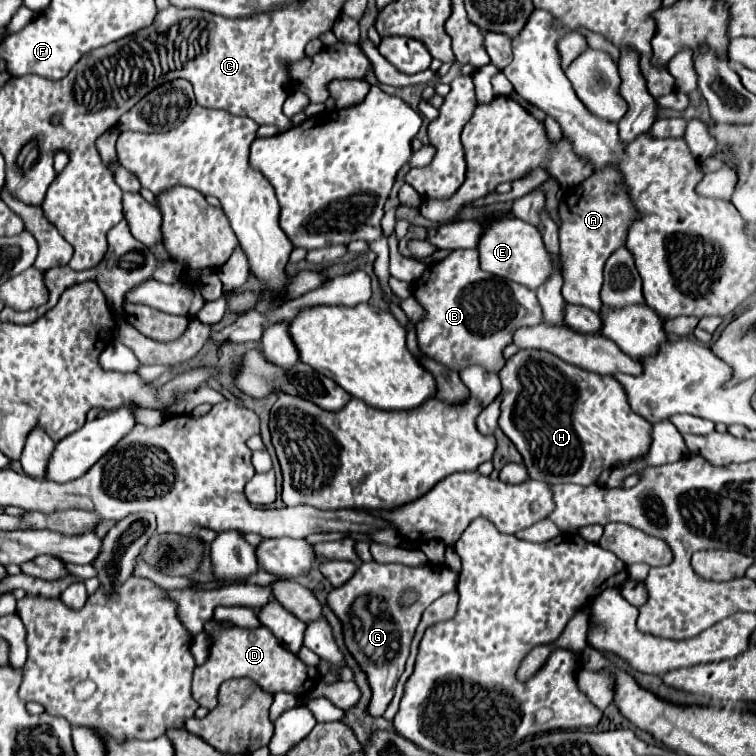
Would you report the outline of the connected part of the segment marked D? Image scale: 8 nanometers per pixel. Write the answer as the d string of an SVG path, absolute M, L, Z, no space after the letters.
M207 620L205 622L205 632L211 638L211 646L209 646L209 656L205 660L205 664L197 666L193 670L193 682L191 682L191 690L193 690L193 698L199 702L199 706L205 708L215 708L217 704L217 690L221 686L221 682L229 680L229 678L251 678L255 680L255 684L269 692L269 694L277 694L277 692L289 692L295 696L305 696L307 692L311 692L311 688L319 682L319 672L313 666L305 666L295 654L287 652L287 648L283 648L273 632L269 628L239 628L239 626L221 626L215 620Z

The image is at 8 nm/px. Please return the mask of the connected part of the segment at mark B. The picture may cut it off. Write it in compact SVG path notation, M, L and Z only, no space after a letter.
M455 250L441 262L427 266L411 290L425 310L425 316L415 324L419 350L455 372L471 364L499 372L505 366L503 348L511 344L513 332L543 320L535 292L483 272L477 250Z

